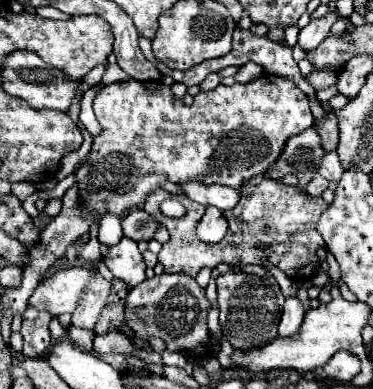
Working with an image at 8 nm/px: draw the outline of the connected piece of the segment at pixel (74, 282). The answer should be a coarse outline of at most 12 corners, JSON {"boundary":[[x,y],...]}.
{"boundary":[[81,266],[45,278],[29,306],[53,316],[73,312],[93,270]]}

